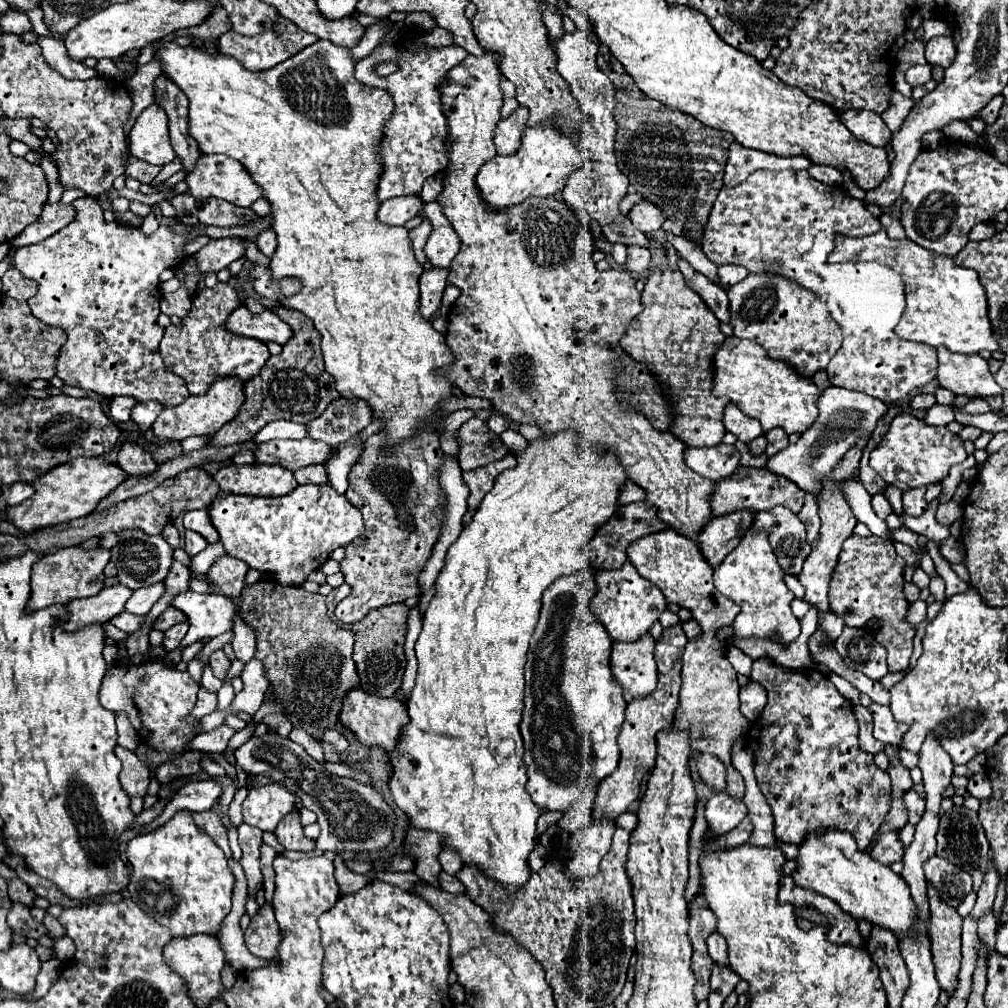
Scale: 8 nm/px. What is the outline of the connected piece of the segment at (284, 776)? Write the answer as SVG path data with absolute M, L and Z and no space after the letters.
M266 733L262 737L250 737L244 745L234 751L234 767L246 775L264 775L288 791L292 791L306 809L318 815L320 837L316 839L314 855L324 851L374 851L386 847L392 839L394 811L386 807L382 795L370 785L356 779L336 777L324 771L298 743L284 739L276 733Z

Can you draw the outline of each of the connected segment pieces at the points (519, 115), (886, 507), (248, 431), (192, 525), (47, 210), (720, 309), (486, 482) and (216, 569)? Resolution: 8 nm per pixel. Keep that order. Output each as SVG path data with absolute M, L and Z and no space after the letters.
M520 107L516 113L512 113L512 117L504 119L504 121L498 121L496 135L494 135L494 145L496 145L496 151L500 155L512 155L520 149L522 133L524 133L528 117L530 117L528 109Z
M878 493L878 495L872 497L872 507L874 507L874 511L876 511L876 515L878 515L880 519L886 519L886 517L892 513L892 507L890 507L888 499L886 499L882 493Z
M284 305L272 309L282 321L286 321L292 329L292 339L288 343L282 345L282 353L280 355L272 355L264 369L250 381L244 383L244 397L246 401L242 403L238 415L224 423L220 427L220 431L216 431L208 441L206 441L206 447L214 447L214 449L222 449L226 445L236 445L236 443L242 443L242 441L250 441L252 439L252 433L256 433L256 429L262 429L268 421L274 421L274 419L286 419L286 421L294 421L294 423L308 423L310 419L316 419L318 415L324 413L324 409L328 407L328 403L332 399L336 399L340 393L336 391L336 385L334 385L334 377L324 369L324 359L322 359L322 351L320 351L320 333L314 329L312 321L300 313L300 311L294 311L294 309L288 309Z
M202 509L202 511L188 511L184 515L184 527L190 529L190 531L200 533L208 543L216 543L218 541L218 533L216 533L216 529L212 529L212 521L210 521L206 509Z
M46 203L40 217L34 223L30 223L18 237L14 237L10 241L10 245L16 249L16 247L26 247L26 245L32 245L32 243L40 243L46 237L54 235L64 225L68 225L72 219L74 219L72 205L58 205L58 203L50 205L50 203Z
M678 257L678 269L682 271L682 275L688 281L690 289L696 291L704 299L706 305L710 305L712 313L720 321L728 323L728 297L726 297L726 291L720 289L716 283L712 283L702 273L698 273L696 269L692 269L692 265L688 265L688 261L684 261L682 257Z
M508 453L508 457L502 457L500 461L494 461L490 465L484 465L480 469L474 471L462 471L462 479L466 483L466 487L470 489L468 495L468 509L476 509L482 501L482 497L492 489L496 477L506 471L512 469L516 465L516 457Z
M220 555L206 573L206 581L212 593L224 595L228 599L238 597L244 589L244 577L248 573L248 565L232 555Z

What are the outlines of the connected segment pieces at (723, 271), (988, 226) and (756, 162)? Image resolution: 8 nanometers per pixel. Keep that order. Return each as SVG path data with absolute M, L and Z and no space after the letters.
M724 265L724 267L718 267L718 277L720 277L720 287L728 289L736 283L740 283L744 277L746 277L746 269L740 269L736 265Z
M978 223L972 227L968 237L970 237L970 241L984 241L984 239L990 239L994 233L996 233L996 229L992 223Z
M732 143L728 151L728 163L724 171L724 185L734 187L742 183L752 171L756 169L808 169L812 167L812 161L806 155L794 155L794 157L782 157L776 153L766 153L758 149L742 147L740 143Z

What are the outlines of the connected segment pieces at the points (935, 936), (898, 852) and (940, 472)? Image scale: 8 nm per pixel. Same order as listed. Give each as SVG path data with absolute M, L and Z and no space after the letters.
M928 885L928 903L932 917L928 933L932 939L936 979L940 983L940 989L952 997L958 987L958 971L962 961L962 917L954 907L948 907L944 901L940 901L932 885Z
M890 831L890 833L880 835L878 841L876 841L876 845L872 847L870 855L872 855L876 861L880 861L882 865L892 865L894 861L902 861L902 857L904 857L904 847L900 845L896 831Z
M900 413L890 423L888 433L882 443L870 453L870 467L888 483L900 487L928 487L932 483L942 483L950 467L966 459L962 439L950 433L946 427L934 427L924 423L924 419L912 413Z

